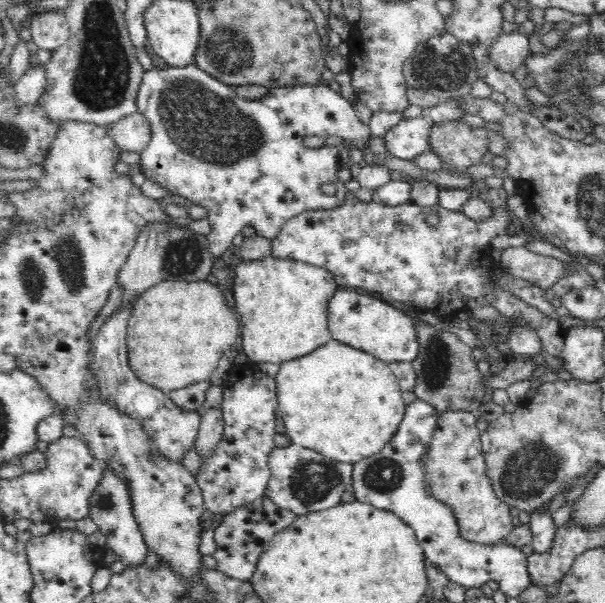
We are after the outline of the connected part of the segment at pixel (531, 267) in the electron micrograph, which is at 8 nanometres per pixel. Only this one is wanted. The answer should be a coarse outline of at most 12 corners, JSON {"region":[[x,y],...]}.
{"region":[[507,247],[499,266],[541,290],[566,274],[564,262]]}

